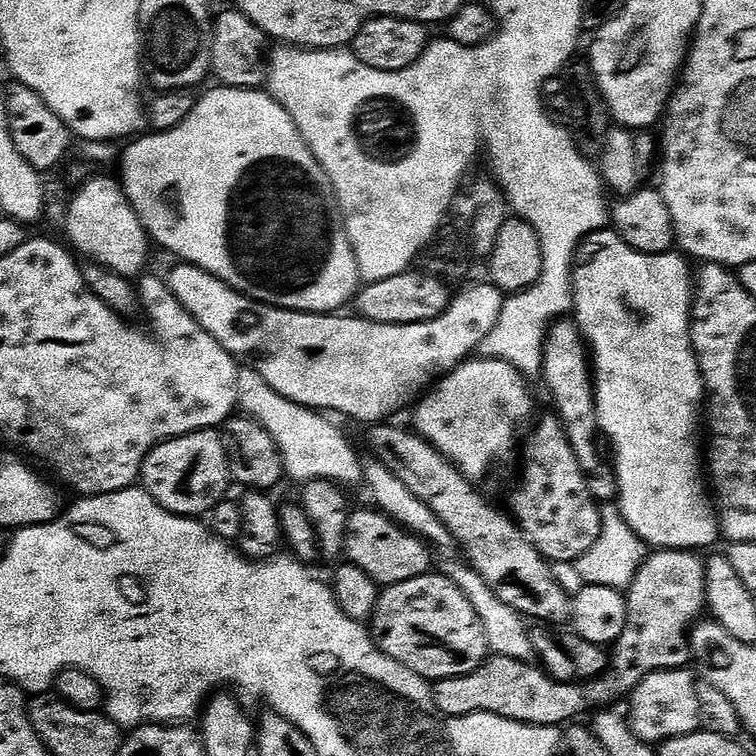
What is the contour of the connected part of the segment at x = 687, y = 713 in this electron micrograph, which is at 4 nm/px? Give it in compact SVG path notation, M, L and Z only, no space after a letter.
M683 668L655 672L646 677L630 693L630 701L632 700L630 723L634 734L646 741L647 744L656 746L670 738L688 736L697 731L700 728L697 683L697 677L691 671Z

